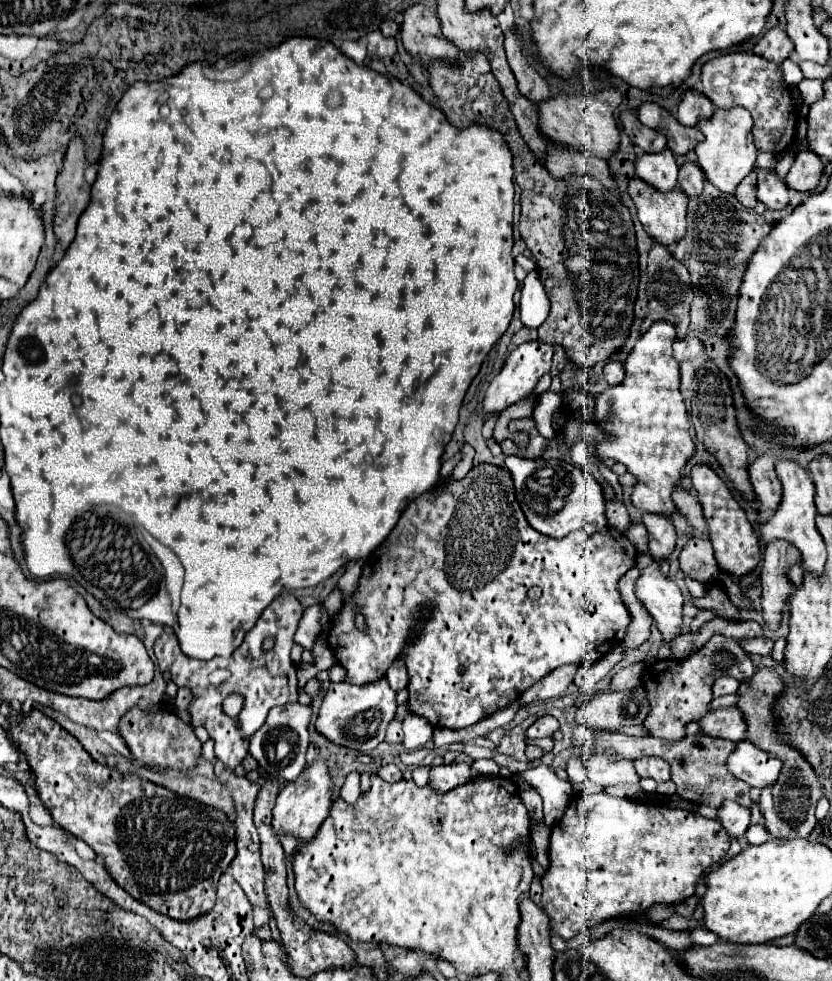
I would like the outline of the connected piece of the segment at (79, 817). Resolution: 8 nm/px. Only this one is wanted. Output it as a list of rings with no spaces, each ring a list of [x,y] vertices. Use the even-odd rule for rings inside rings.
[[[10,709],[10,717],[6,717],[6,721],[6,735],[10,741],[16,741],[18,749],[26,755],[36,777],[38,797],[50,809],[54,823],[70,831],[74,837],[86,841],[96,851],[96,855],[104,859],[108,873],[126,893],[154,911],[174,919],[194,919],[214,907],[218,879],[236,855],[234,825],[222,811],[192,799],[178,797],[166,787],[142,777],[122,775],[98,765],[82,749],[82,745],[78,745],[78,741],[66,733],[66,729],[62,729],[56,721],[50,721],[50,717],[38,709],[32,709],[26,717],[20,711]]]

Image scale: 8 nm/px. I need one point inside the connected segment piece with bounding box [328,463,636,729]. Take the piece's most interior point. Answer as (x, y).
(450, 594)

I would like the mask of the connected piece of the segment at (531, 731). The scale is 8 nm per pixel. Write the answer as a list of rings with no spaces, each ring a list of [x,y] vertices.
[[[544,715],[540,717],[536,723],[532,723],[528,729],[526,729],[526,737],[528,739],[536,739],[536,737],[552,737],[552,733],[560,727],[558,719],[552,717],[552,715]]]

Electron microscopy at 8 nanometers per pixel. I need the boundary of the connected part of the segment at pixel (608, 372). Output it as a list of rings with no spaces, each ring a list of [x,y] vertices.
[[[608,361],[604,365],[604,379],[608,385],[618,385],[624,379],[624,365],[620,361]]]

